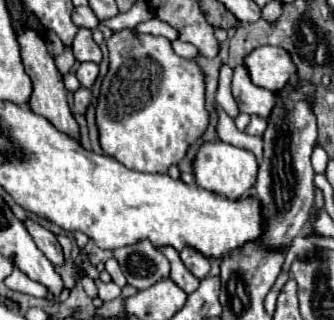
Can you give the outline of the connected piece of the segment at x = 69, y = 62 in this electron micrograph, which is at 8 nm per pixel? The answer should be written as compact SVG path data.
M65 48L65 50L63 50L63 54L55 56L55 64L57 64L57 68L59 68L59 72L61 72L61 74L71 72L71 68L73 68L73 64L75 64L73 50L71 50L71 48Z

